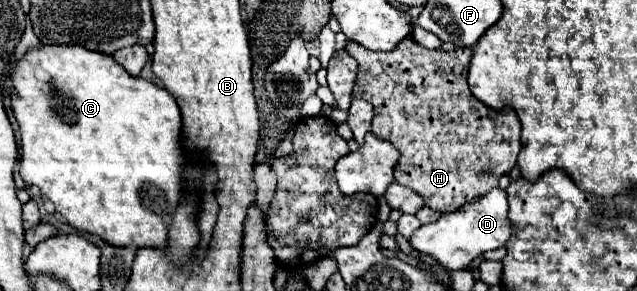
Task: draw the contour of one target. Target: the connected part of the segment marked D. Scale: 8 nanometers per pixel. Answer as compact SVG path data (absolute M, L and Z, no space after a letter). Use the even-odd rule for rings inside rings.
M494 187L486 195L466 203L466 207L452 213L444 213L436 223L422 225L410 237L410 245L422 253L430 253L438 263L442 263L448 269L462 269L468 267L470 261L482 255L484 251L504 247L512 233L514 223L508 217L506 193L500 187Z

